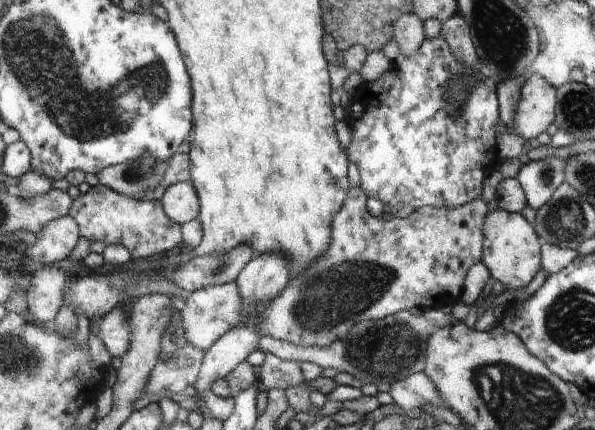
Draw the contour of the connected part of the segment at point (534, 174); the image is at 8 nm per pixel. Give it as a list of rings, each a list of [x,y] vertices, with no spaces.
[[[554,156],[524,163],[517,180],[525,193],[527,206],[538,211],[548,203],[554,190],[564,182],[563,167],[564,160]]]

